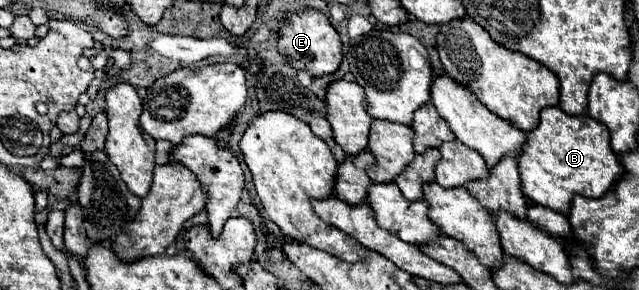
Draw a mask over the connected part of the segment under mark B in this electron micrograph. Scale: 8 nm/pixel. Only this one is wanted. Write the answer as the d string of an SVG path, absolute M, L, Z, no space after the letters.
M544 107L540 113L540 123L534 131L526 133L526 145L518 155L518 171L522 179L524 195L536 205L568 213L574 195L594 197L594 191L610 191L610 187L622 177L622 167L618 163L618 155L610 147L610 133L606 125L588 117L586 113L570 117L560 107Z

